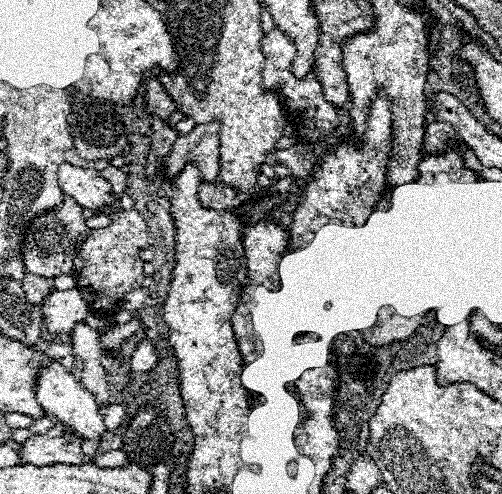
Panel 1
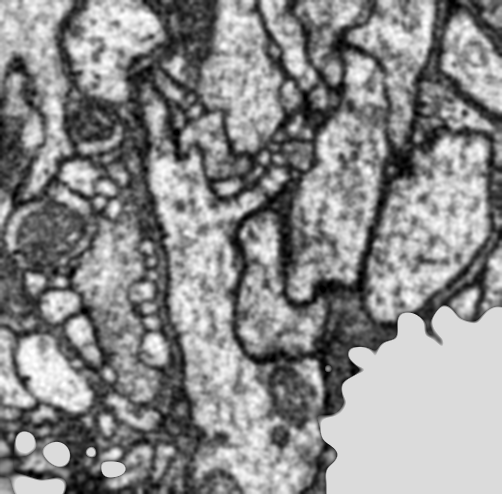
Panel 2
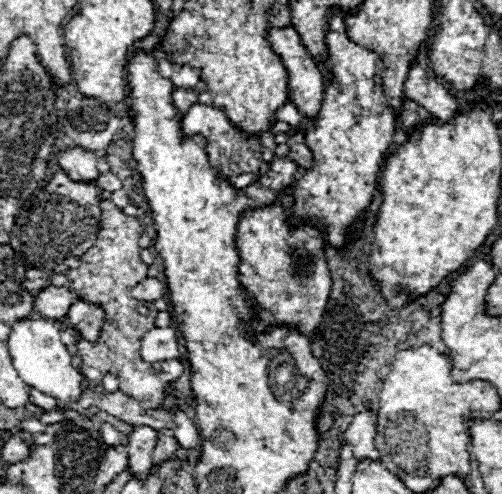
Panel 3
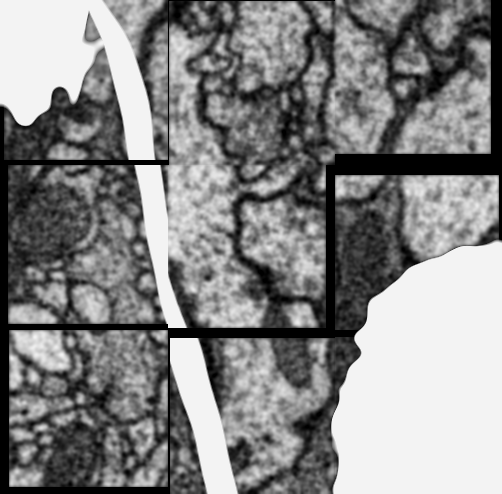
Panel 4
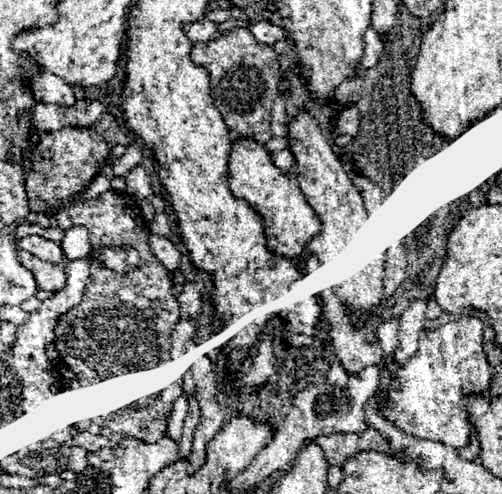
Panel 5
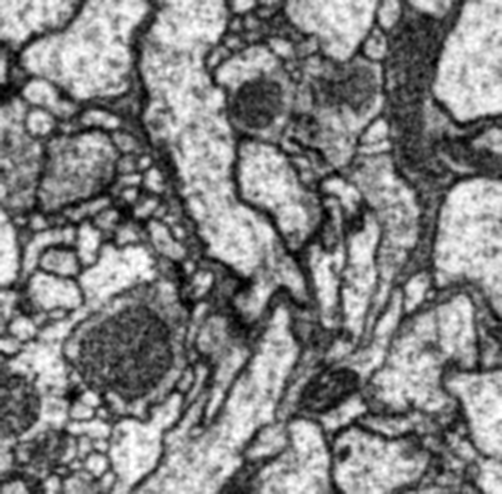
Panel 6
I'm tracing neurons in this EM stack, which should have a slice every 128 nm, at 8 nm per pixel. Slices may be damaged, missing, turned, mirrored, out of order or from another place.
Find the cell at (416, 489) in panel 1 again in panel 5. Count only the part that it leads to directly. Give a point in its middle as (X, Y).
(425, 398)

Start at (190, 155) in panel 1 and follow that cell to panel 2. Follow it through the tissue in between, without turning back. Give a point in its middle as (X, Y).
(208, 132)

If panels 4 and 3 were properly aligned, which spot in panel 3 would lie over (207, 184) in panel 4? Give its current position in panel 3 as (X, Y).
(208, 188)

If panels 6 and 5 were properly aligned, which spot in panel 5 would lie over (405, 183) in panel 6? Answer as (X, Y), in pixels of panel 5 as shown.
(394, 165)

